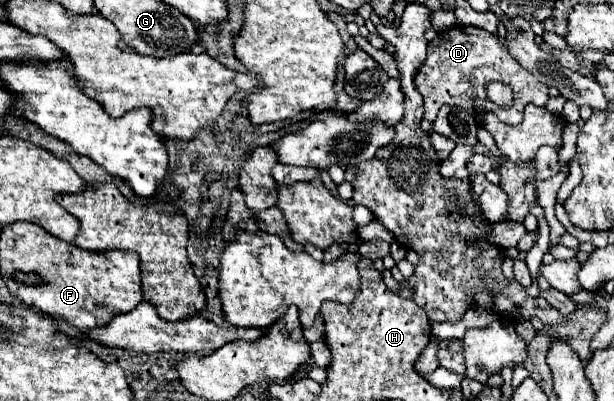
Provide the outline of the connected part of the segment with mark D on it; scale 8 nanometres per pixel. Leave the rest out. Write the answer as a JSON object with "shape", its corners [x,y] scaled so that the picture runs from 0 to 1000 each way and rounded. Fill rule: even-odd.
{"shape":[[[754,60],[715,80],[708,100],[699,105],[695,150],[676,190],[676,214],[692,249],[689,294],[699,304],[712,294],[712,279],[721,259],[748,264],[761,274],[767,289],[770,279],[780,289],[787,274],[800,274],[819,309],[845,309],[852,269],[858,259],[871,264],[891,259],[891,214],[881,209],[862,175],[852,175],[849,160],[842,160],[842,150],[826,125],[826,95],[813,100],[809,85],[796,85],[783,70],[754,65]],[[803,200],[832,214],[836,224],[832,264],[809,264],[800,249],[793,249],[790,219]]]}

